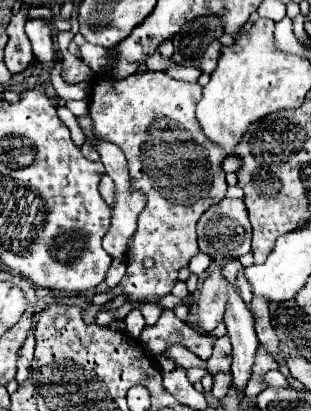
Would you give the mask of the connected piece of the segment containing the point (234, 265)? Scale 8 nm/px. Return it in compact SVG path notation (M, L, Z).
M238 259L231 260L228 262L222 269L222 273L224 274L224 277L236 288L237 293L239 294L239 288L235 284L235 278L238 273L238 271L242 268L242 265Z

